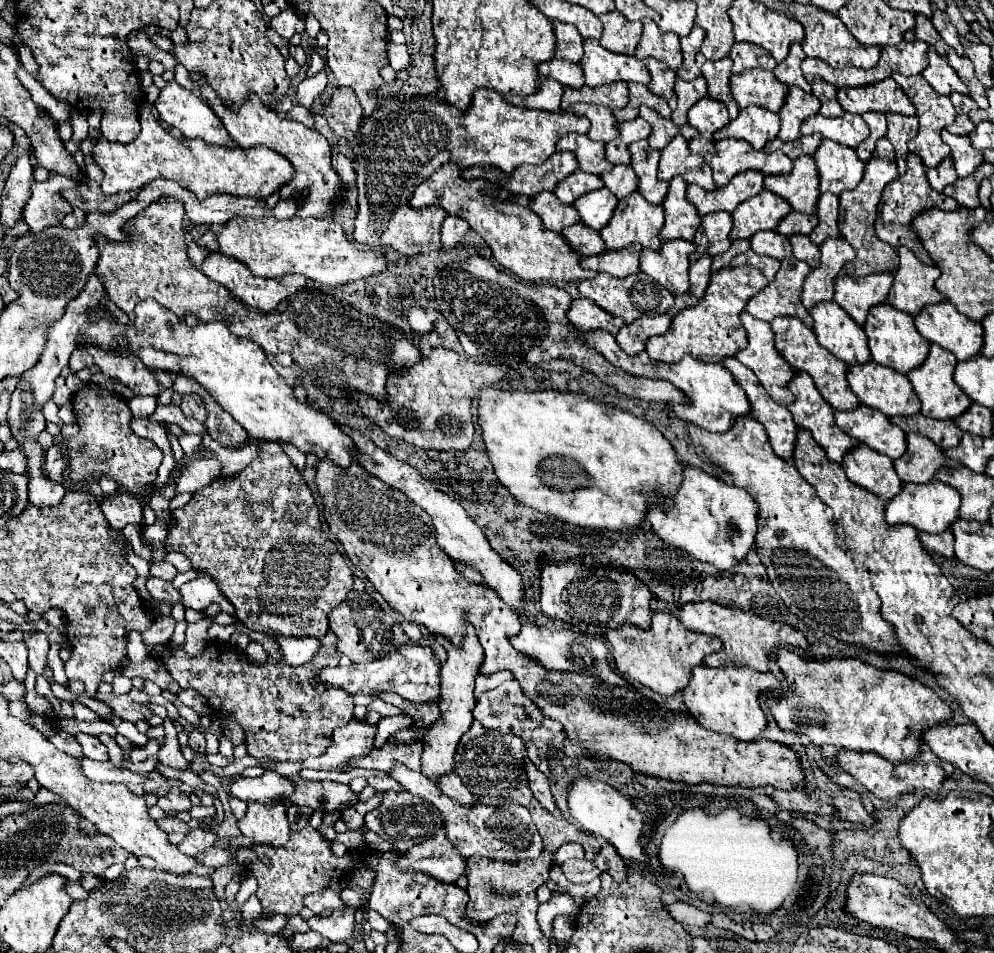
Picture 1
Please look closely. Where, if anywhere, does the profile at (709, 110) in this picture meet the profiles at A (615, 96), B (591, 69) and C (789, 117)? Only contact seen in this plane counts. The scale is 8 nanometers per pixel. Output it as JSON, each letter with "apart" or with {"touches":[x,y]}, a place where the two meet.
{"A":"apart","B":"apart","C":"apart"}

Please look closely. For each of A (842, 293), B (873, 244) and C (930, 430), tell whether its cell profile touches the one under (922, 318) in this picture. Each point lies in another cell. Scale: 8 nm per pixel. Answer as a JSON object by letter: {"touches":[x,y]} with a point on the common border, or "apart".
{"A":"apart","B":"apart","C":"apart"}

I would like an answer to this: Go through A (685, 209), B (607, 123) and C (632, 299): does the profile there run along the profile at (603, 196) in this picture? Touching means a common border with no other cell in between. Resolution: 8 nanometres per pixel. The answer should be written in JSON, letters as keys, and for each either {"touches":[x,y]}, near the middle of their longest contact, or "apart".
{"A":"apart","B":"apart","C":"apart"}

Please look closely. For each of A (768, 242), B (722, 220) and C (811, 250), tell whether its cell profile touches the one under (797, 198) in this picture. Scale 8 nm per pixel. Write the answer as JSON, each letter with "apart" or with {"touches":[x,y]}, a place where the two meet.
{"A":"apart","B":"apart","C":"apart"}

